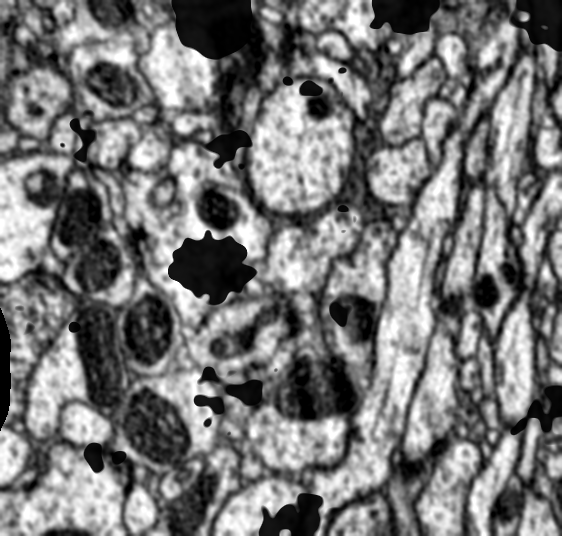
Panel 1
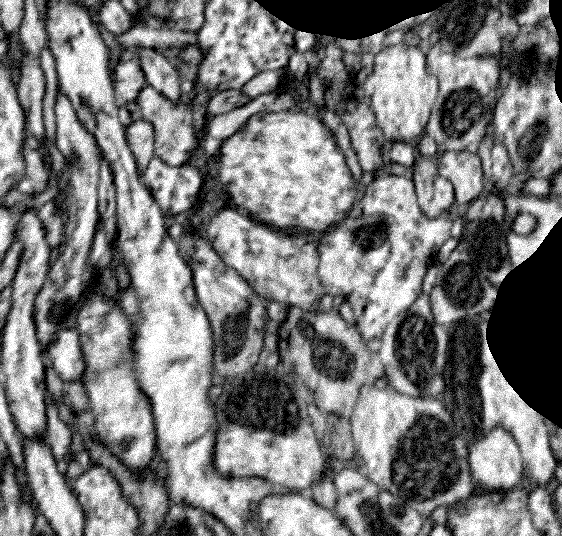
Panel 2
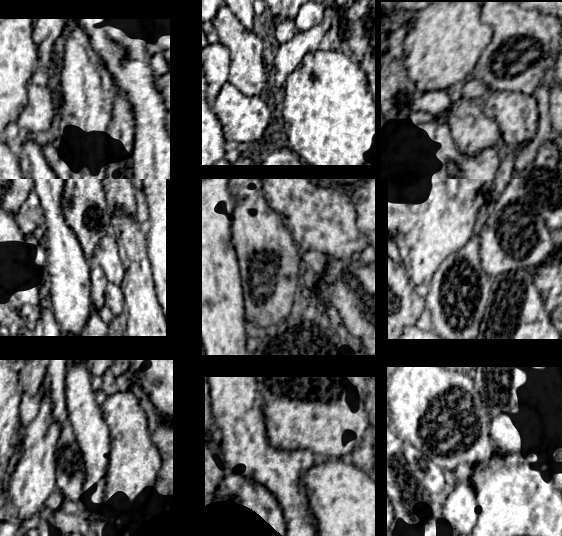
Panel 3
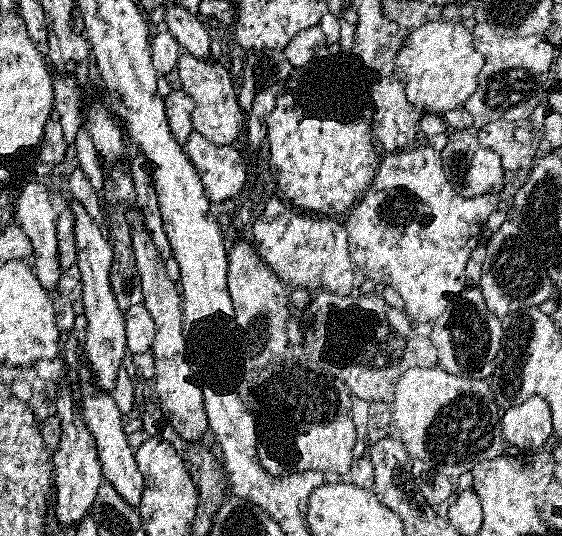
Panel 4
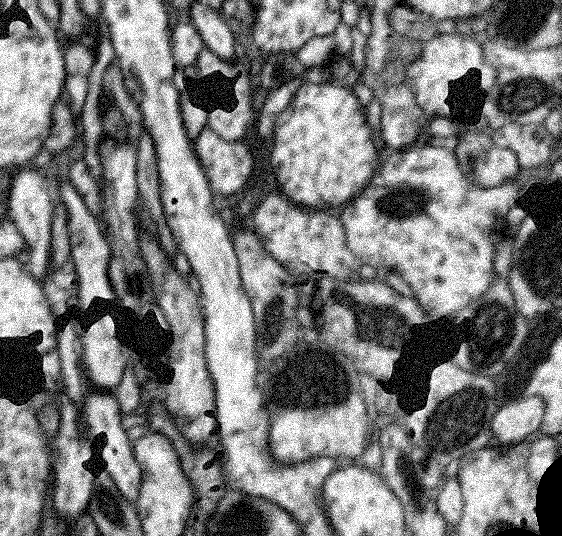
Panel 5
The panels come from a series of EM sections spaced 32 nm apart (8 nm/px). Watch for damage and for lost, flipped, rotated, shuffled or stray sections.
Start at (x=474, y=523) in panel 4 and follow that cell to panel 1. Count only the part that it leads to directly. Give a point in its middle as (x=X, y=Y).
(x=141, y=512)

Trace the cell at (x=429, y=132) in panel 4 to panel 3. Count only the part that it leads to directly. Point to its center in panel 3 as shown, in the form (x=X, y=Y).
(x=435, y=102)

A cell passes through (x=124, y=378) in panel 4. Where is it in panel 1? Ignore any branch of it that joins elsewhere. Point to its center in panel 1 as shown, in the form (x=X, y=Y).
(x=489, y=409)

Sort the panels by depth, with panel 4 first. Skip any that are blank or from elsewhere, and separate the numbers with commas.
4, 5, 2, 3, 1

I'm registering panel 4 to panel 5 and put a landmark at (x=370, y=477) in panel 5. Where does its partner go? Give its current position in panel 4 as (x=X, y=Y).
(x=359, y=492)

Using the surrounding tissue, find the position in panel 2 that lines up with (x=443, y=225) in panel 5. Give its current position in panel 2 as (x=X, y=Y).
(x=394, y=256)

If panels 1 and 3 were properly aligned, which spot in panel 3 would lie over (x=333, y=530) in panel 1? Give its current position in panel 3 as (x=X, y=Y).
(x=276, y=509)

